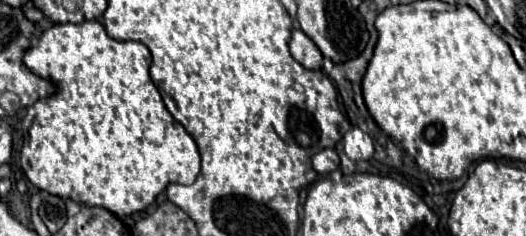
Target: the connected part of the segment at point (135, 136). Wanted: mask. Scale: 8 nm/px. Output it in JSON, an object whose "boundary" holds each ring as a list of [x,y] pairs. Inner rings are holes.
{"boundary":[[[84,21],[80,25],[74,25],[74,23],[66,23],[66,25],[54,25],[50,29],[46,29],[38,43],[32,45],[26,55],[24,55],[24,65],[34,71],[36,75],[52,81],[56,85],[56,95],[52,97],[46,97],[46,99],[40,99],[32,105],[32,109],[36,109],[36,115],[34,115],[34,121],[32,121],[32,127],[28,131],[28,143],[25,143],[20,154],[20,162],[22,169],[28,181],[40,189],[40,191],[46,191],[50,195],[56,195],[56,197],[62,197],[62,199],[74,199],[76,203],[80,205],[98,205],[98,207],[104,207],[108,211],[112,211],[118,219],[124,219],[136,211],[142,211],[146,209],[148,205],[152,205],[156,201],[156,197],[166,189],[166,185],[170,183],[182,183],[182,185],[192,185],[192,181],[196,179],[198,171],[200,171],[200,153],[198,153],[198,147],[194,143],[194,139],[190,137],[190,133],[170,115],[170,111],[166,109],[156,85],[152,83],[150,75],[148,75],[148,67],[150,67],[150,51],[146,45],[138,43],[138,41],[116,41],[112,37],[106,35],[104,27],[100,21]]]}

